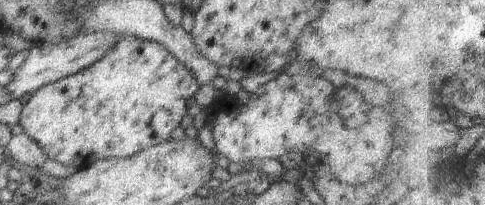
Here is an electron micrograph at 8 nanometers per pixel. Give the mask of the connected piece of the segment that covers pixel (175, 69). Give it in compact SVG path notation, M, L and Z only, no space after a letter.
M128 35L124 36L102 60L94 62L92 66L76 72L76 74L67 76L62 80L57 80L52 84L44 85L42 88L36 90L31 95L31 98L23 104L22 112L19 118L19 124L22 126L24 134L27 134L32 140L35 140L40 144L42 150L46 152L48 159L58 162L58 164L70 164L70 166L78 166L81 168L86 168L95 160L110 160L112 158L130 158L150 146L160 144L162 141L172 139L172 132L180 126L182 118L186 116L188 112L188 106L186 102L198 92L199 84L194 78L194 74L190 72L190 69L182 64L163 44L145 41L135 36Z

